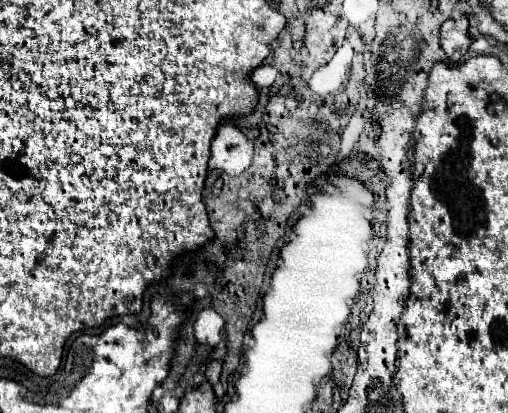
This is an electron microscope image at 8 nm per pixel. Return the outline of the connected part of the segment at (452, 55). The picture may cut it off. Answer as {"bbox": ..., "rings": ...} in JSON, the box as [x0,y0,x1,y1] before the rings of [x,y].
{"bbox":[441,17,471,63],"rings":[[[469,17],[449,19],[441,27],[441,47],[449,55],[449,61],[457,63],[471,45],[469,37]]]}

